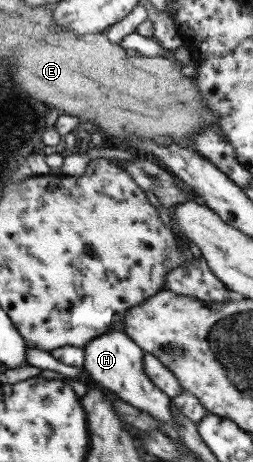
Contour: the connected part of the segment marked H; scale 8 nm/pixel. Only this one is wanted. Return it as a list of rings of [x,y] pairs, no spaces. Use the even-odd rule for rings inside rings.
[[[106,331],[89,339],[82,349],[84,362],[81,368],[87,372],[91,381],[107,391],[109,395],[116,395],[119,400],[154,418],[160,424],[160,431],[167,438],[183,443],[180,442],[178,424],[170,411],[170,398],[144,373],[143,356],[145,354],[123,331]]]

